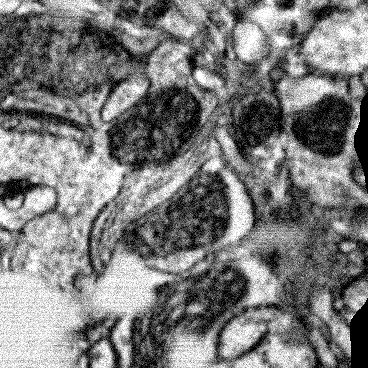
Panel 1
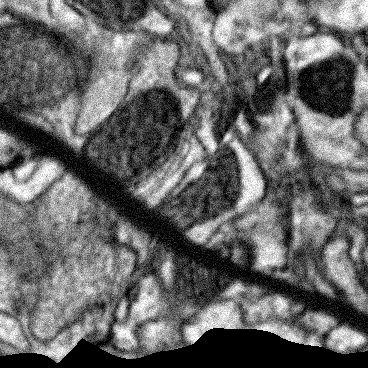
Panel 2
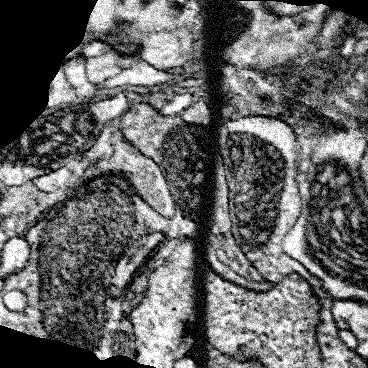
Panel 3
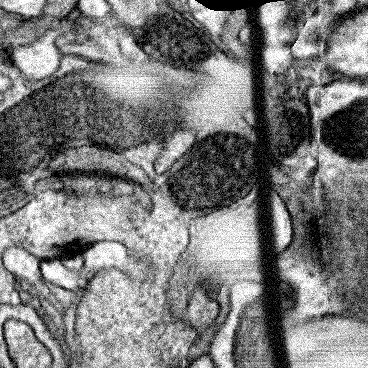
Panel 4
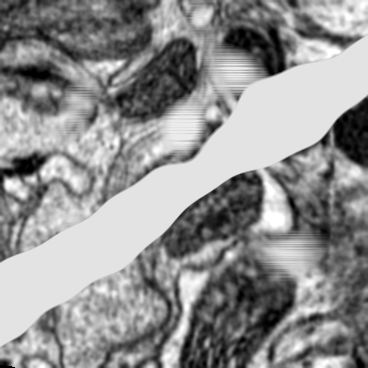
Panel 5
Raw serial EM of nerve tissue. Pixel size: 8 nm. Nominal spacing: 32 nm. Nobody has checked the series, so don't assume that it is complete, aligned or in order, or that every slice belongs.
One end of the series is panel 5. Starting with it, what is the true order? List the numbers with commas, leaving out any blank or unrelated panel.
5, 4, 1, 3, 2

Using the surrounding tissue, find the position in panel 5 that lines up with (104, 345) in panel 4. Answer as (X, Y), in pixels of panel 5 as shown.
(80, 304)

